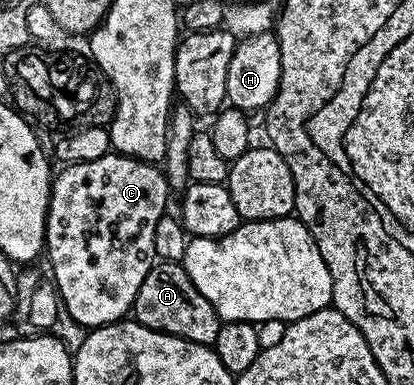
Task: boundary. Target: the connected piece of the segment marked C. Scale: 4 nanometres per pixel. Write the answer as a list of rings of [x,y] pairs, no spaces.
[[[108,153],[99,157],[97,160],[83,161],[82,163],[70,163],[62,166],[62,171],[56,172],[55,178],[51,183],[49,192],[49,212],[45,222],[45,250],[44,254],[49,255],[49,267],[53,270],[52,282],[55,284],[55,290],[59,296],[60,302],[68,309],[75,322],[81,323],[86,329],[95,327],[106,327],[108,323],[115,323],[124,320],[130,314],[135,293],[139,293],[139,285],[143,285],[143,277],[153,267],[155,256],[153,246],[155,245],[155,225],[159,225],[161,216],[166,214],[167,207],[165,202],[171,196],[171,188],[168,179],[165,178],[165,172],[158,164],[145,163],[142,159],[132,159],[126,155]]]

